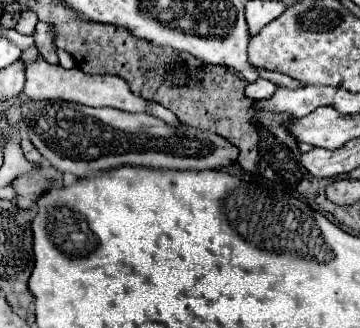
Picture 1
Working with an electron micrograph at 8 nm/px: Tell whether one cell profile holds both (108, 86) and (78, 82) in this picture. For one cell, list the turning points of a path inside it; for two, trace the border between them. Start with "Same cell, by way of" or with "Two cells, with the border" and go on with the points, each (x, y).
Same cell, by way of (92, 86)

